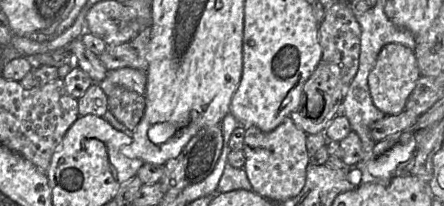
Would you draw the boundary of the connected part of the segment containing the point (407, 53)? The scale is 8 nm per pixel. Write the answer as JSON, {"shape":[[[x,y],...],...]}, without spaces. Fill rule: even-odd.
{"shape":[[[398,43],[385,45],[378,54],[376,63],[368,76],[368,85],[373,104],[385,115],[397,115],[406,106],[420,77],[416,55],[413,49]]]}

